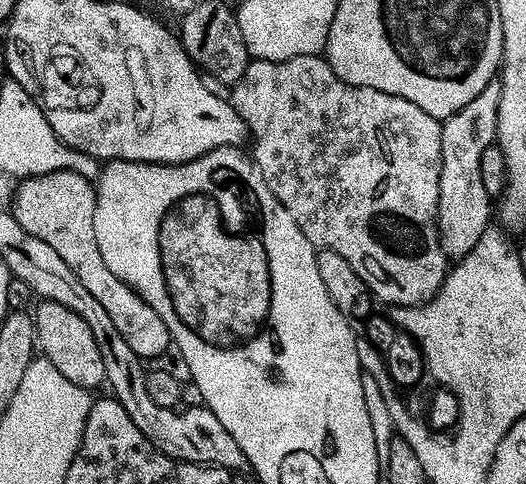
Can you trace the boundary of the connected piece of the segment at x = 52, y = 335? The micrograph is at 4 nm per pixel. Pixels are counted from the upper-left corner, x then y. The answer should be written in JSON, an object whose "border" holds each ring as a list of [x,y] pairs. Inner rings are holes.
{"border":[[[40,300],[38,304],[34,306],[33,316],[37,345],[42,356],[47,357],[49,363],[53,363],[53,367],[69,379],[69,383],[88,391],[95,391],[99,384],[102,386],[105,381],[105,359],[101,359],[101,351],[97,351],[97,339],[93,339],[89,323],[85,323],[81,315],[73,315],[69,307],[61,307],[61,303]]]}

